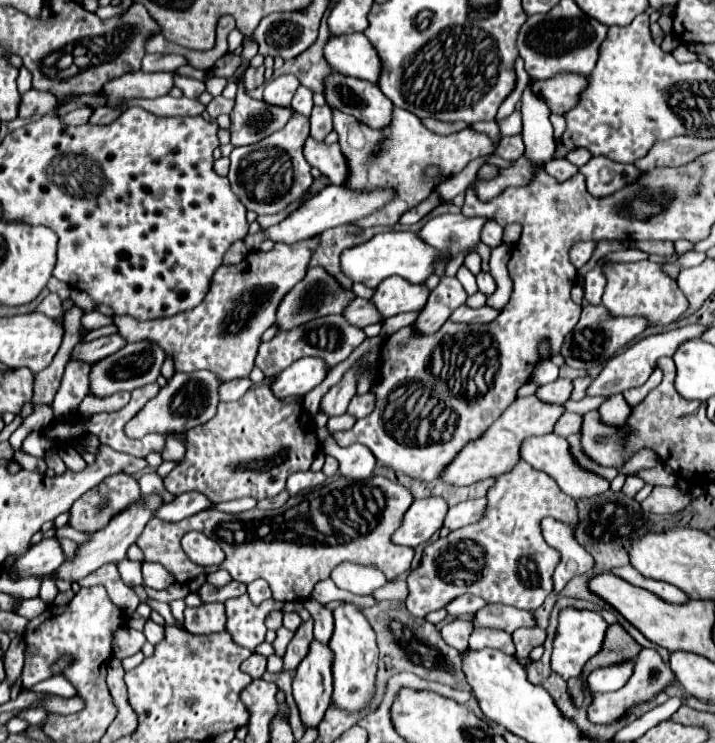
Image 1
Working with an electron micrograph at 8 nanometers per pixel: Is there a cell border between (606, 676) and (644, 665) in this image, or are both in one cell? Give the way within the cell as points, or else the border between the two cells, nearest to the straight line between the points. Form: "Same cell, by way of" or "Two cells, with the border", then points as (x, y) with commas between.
Two cells, with the border (586, 680), (590, 690), (594, 692), (608, 693), (620, 691), (633, 676), (634, 660)

